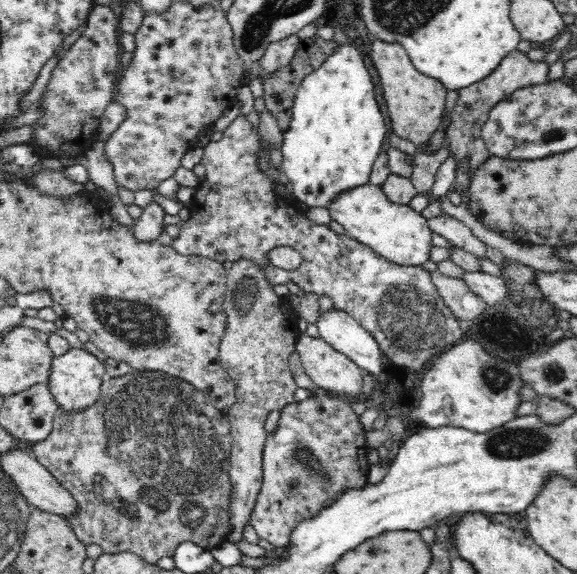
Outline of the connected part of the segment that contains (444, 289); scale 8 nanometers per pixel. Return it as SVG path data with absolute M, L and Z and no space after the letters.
M437 270L431 272L431 280L443 298L445 306L458 320L473 323L475 317L487 309L487 303L473 293L462 279L445 277Z

